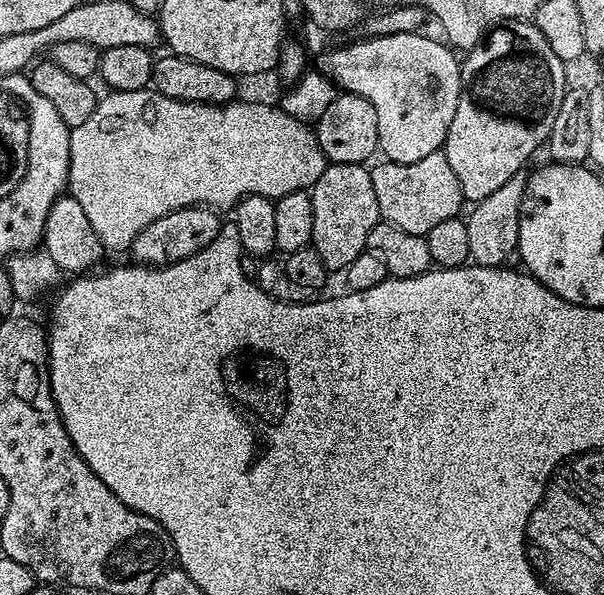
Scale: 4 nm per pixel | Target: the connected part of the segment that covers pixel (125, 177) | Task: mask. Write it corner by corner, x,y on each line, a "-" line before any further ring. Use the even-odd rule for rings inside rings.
151,87
137,91
121,91
120,93
111,91
106,95
108,97
100,96
98,98
93,115
89,115
89,119
85,119
85,123
81,123
81,127
71,129
67,184
70,196
75,197
78,203
81,203
90,226
96,231
104,250
107,251
111,251
111,249
130,250
131,240
141,231
145,231
145,227
149,227
149,223
153,223
153,219
161,219
161,215
169,215
169,211
177,211
190,205
214,207
216,210
224,211
223,209
230,210
249,193
278,199
298,189
310,190
315,181
321,179
325,164
328,162
327,156
321,151
319,140
316,139
312,126
293,119
278,104
262,105
259,101
242,101
242,99
229,101
225,105
209,105
202,101
178,101
156,93

